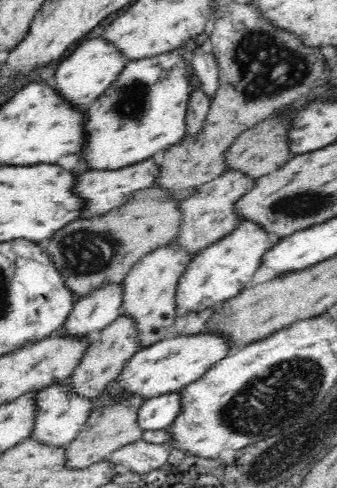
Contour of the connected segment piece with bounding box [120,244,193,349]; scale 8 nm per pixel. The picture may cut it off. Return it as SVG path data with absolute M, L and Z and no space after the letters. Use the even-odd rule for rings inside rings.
M164 245L143 256L123 279L120 315L130 317L134 321L138 347L143 349L166 338L178 315L174 301L176 285L192 258L192 254L182 251L176 245Z

